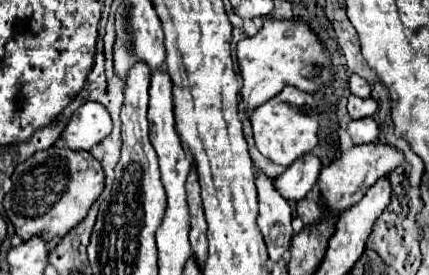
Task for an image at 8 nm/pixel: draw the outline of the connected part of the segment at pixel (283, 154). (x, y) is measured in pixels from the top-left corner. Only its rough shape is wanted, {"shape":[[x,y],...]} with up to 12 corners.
{"shape":[[284,87],[254,109],[258,151],[290,167],[318,145],[318,105]]}

